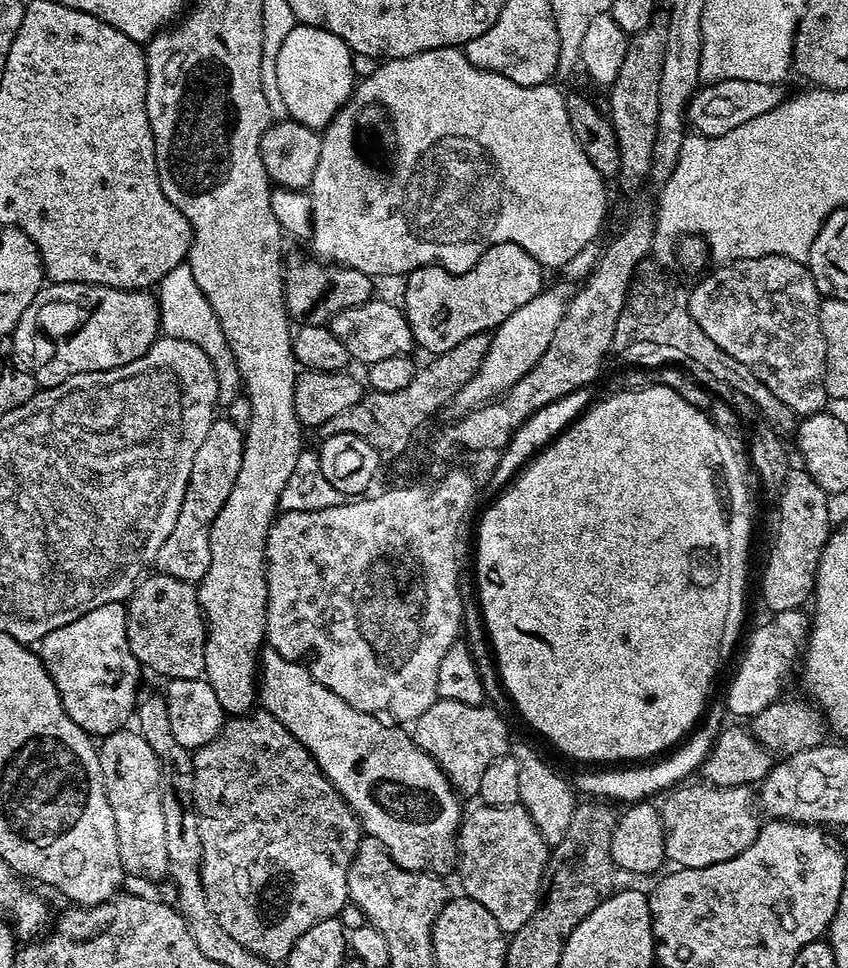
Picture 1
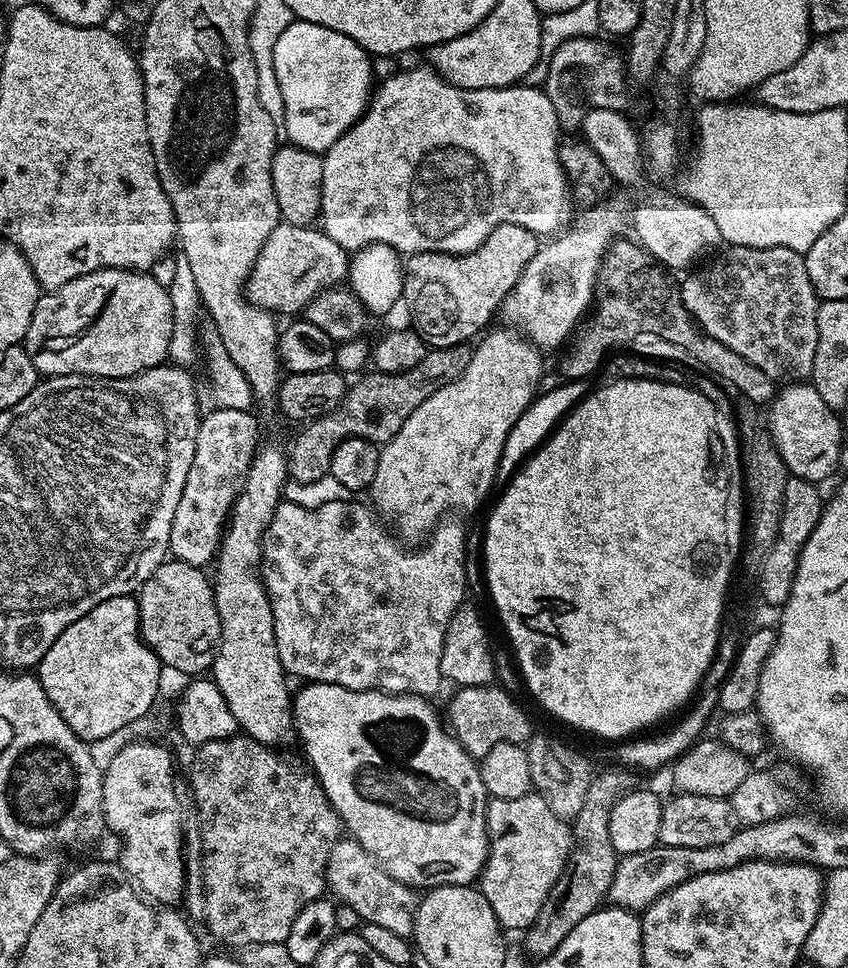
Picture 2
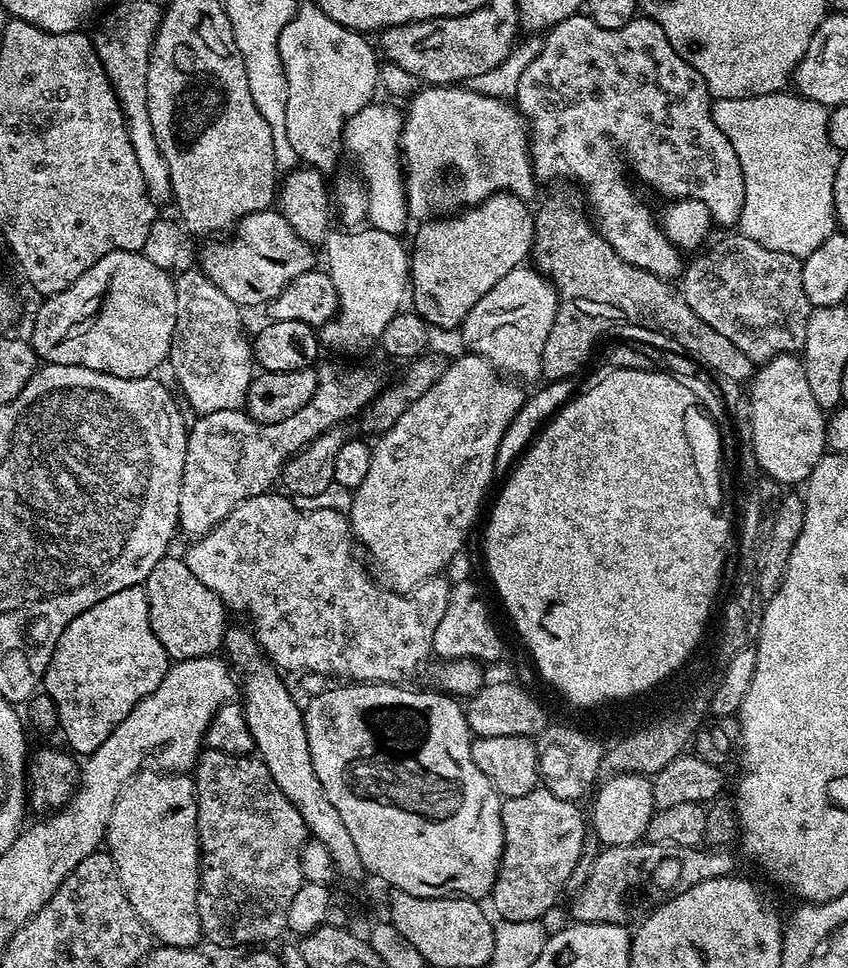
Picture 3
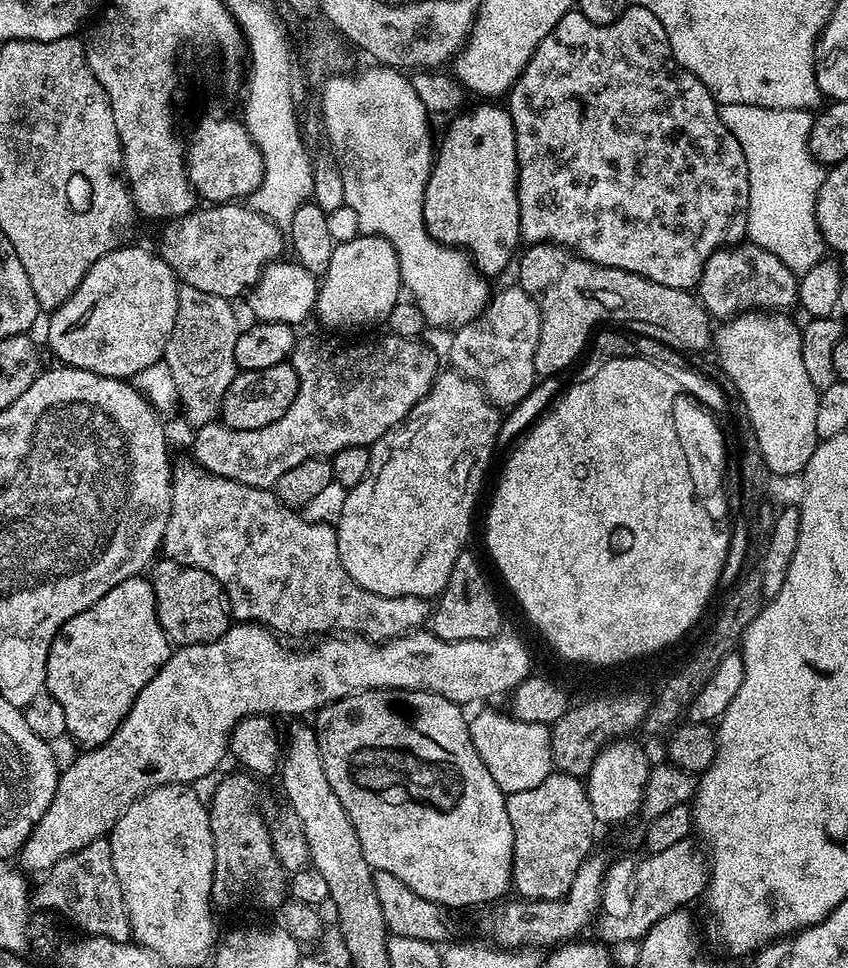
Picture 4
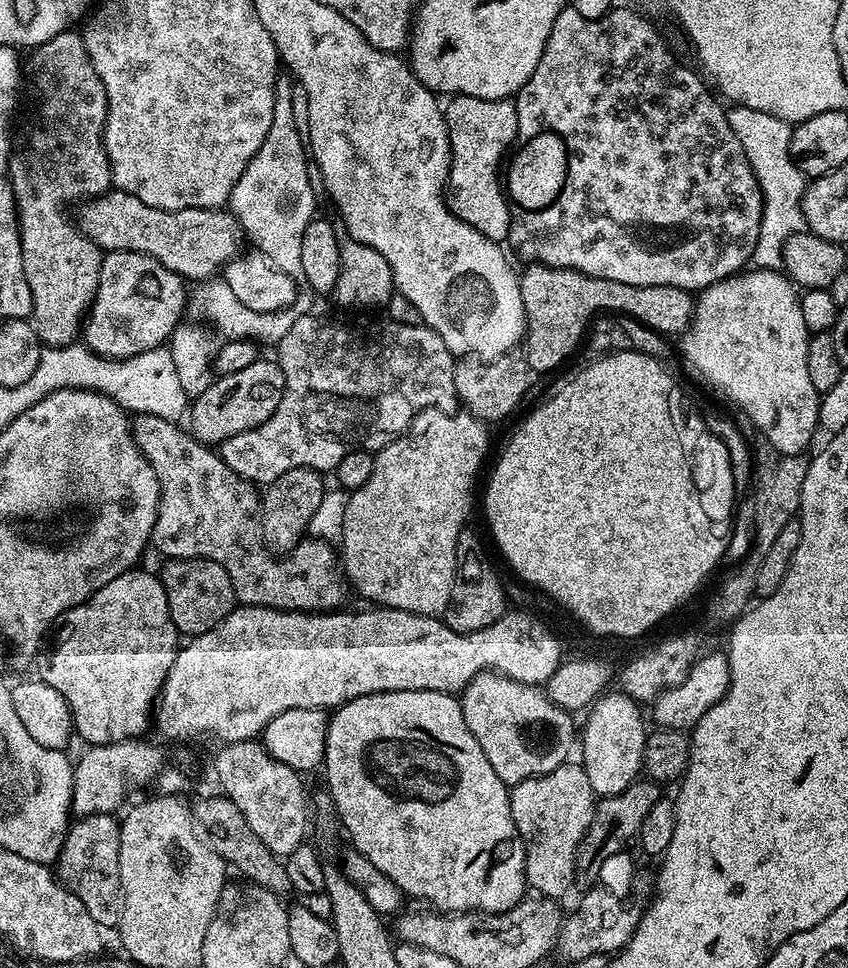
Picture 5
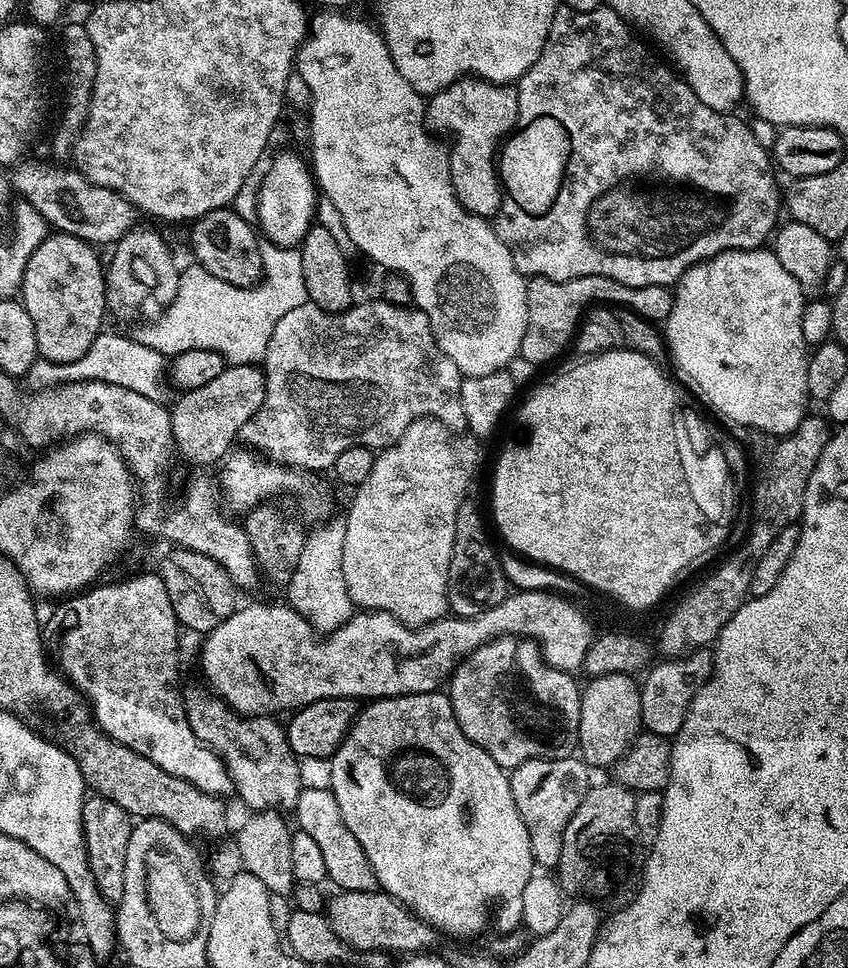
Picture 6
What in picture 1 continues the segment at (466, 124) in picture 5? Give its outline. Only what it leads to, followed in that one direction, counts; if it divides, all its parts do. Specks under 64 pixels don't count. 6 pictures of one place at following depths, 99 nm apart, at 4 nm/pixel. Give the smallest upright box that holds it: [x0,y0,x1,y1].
[402,243,546,354]

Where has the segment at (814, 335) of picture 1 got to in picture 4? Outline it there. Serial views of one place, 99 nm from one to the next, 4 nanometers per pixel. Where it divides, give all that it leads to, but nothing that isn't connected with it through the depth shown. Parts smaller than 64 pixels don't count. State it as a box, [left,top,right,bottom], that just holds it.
[696,242,799,320]

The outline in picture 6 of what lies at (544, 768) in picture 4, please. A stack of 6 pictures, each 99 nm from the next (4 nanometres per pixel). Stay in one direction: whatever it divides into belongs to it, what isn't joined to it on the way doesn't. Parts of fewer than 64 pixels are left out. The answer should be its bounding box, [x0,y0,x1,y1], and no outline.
[446,636,581,770]

